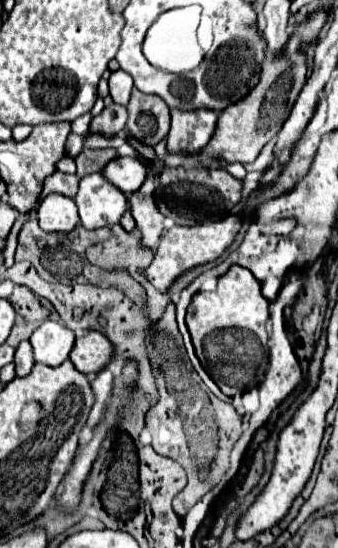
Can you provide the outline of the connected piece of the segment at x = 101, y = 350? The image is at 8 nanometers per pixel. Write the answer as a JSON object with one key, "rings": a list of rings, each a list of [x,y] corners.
{"rings":[[[89,329],[87,335],[75,339],[69,359],[77,371],[87,375],[97,373],[101,367],[105,367],[111,361],[111,355],[113,355],[111,341],[103,333]]]}

